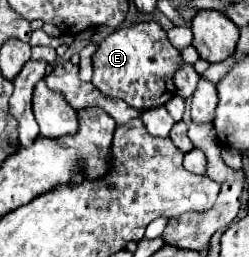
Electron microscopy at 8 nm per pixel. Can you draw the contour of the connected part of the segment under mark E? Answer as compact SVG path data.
M135 23L131 27L119 27L107 35L91 57L93 61L93 85L105 95L123 99L127 105L139 111L165 105L175 95L173 77L181 69L181 55L169 43L167 33L155 23Z

